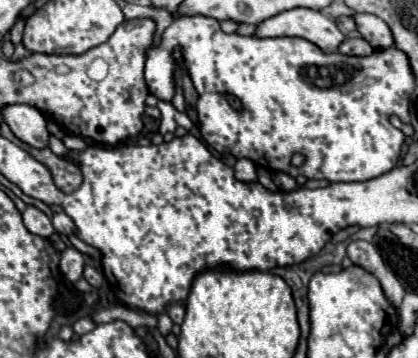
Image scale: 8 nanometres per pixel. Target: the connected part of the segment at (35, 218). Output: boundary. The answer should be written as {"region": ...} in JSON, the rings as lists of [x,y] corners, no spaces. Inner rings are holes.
{"region":[[[28,206],[28,208],[22,212],[22,220],[24,220],[24,226],[26,226],[30,232],[38,234],[38,236],[48,238],[48,236],[54,232],[50,218],[48,218],[42,210],[38,210],[36,206]]]}

